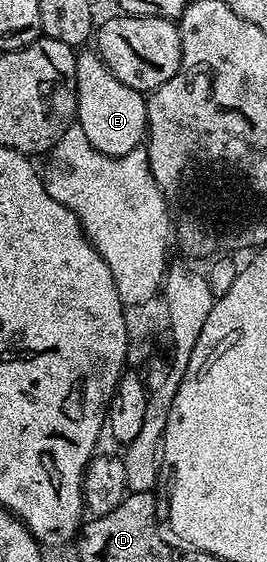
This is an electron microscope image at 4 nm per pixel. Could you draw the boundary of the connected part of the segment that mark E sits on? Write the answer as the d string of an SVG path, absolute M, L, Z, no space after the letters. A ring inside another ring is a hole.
M92 48L81 49L76 55L76 122L97 154L111 158L141 149L148 132L147 97L130 84L122 84Z

